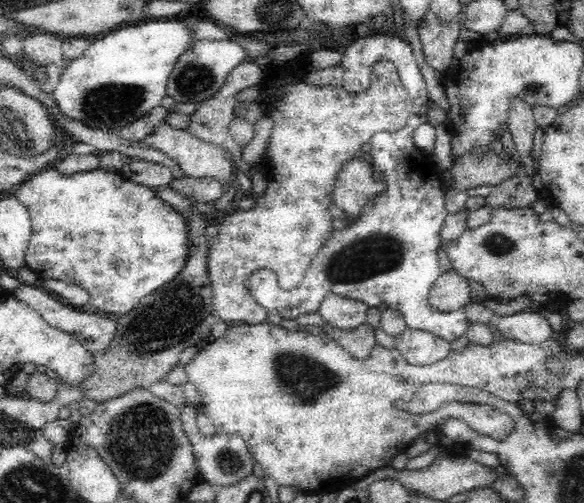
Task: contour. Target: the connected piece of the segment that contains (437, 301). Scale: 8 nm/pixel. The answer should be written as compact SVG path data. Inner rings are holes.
M456 270L444 272L436 280L428 296L428 304L432 306L432 310L450 314L458 314L458 310L464 308L468 302L470 302L470 280L460 276L460 272Z

